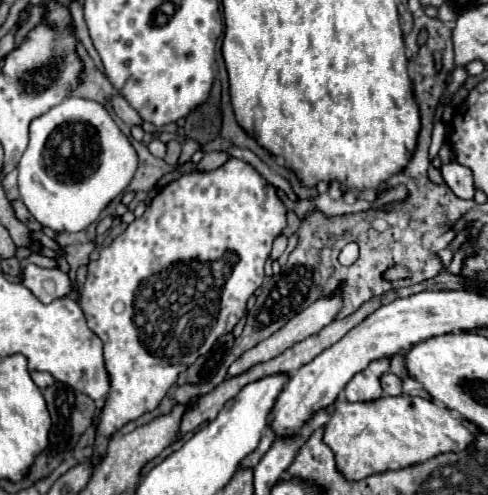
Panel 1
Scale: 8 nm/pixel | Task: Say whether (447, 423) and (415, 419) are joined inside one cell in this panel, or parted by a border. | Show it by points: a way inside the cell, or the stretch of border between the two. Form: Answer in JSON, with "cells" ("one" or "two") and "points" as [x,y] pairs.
{"cells":"one","points":[[449,420],[435,416]]}

